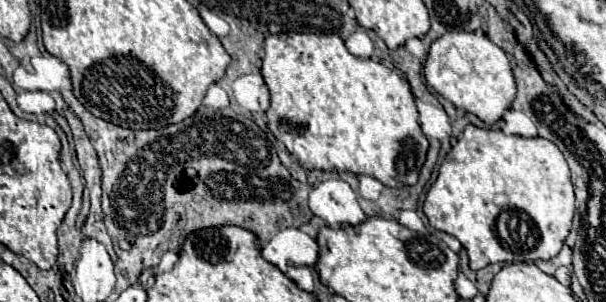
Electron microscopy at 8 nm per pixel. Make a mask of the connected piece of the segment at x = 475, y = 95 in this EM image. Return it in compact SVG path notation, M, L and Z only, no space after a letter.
M486 28L472 32L447 32L439 36L425 62L427 84L447 98L455 108L475 114L485 124L495 124L515 98L515 80L505 52L487 38Z

